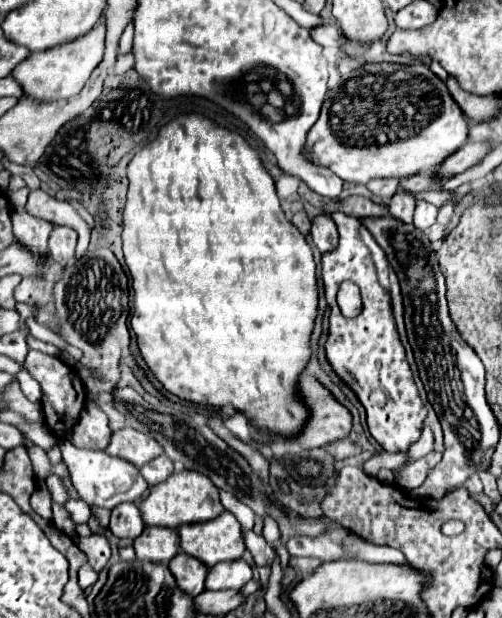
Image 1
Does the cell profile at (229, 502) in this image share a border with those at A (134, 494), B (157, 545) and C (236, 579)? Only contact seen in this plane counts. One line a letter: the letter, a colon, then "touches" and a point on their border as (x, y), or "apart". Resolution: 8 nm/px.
A: apart
B: apart
C: apart

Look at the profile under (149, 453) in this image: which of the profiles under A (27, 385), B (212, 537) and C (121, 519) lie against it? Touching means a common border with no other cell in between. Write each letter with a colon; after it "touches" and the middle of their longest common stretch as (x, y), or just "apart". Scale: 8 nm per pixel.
A: apart
B: apart
C: apart

